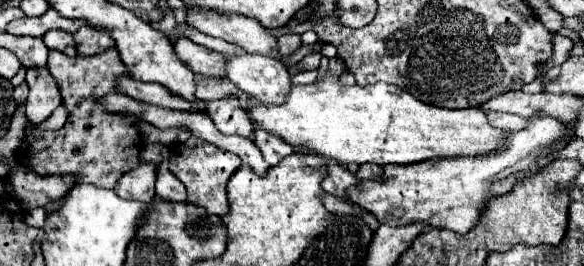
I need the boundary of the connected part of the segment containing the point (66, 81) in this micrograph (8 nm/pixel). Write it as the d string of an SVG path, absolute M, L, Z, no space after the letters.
M114 48L92 58L70 58L60 54L60 50L50 50L48 70L60 86L62 100L68 108L68 124L56 132L28 134L22 148L16 150L16 160L40 176L74 176L74 184L90 182L100 188L114 188L122 174L140 164L142 136L130 126L136 116L104 112L96 98L114 90L114 78L126 74L124 62L120 62Z

